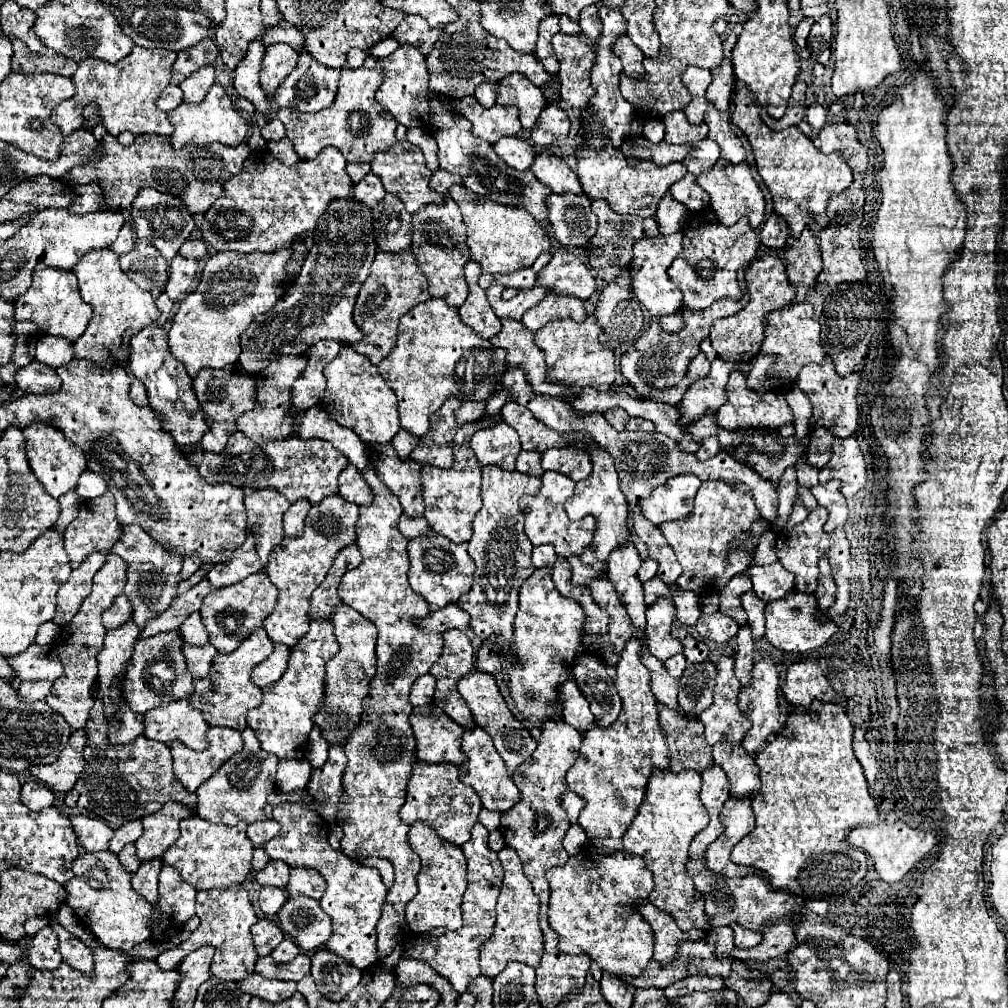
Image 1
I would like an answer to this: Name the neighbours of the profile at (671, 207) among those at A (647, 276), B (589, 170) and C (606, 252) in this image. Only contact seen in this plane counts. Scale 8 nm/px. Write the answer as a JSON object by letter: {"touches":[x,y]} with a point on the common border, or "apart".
{"A":{"touches":[669,233]},"B":{"touches":[660,201]},"C":{"touches":[657,223]}}

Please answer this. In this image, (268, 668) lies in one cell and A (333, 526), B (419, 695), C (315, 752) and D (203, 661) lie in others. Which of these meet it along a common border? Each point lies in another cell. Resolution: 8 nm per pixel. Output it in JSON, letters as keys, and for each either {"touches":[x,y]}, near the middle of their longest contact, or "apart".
{"A":{"touches":[283,644]},"B":"apart","C":"apart","D":"apart"}

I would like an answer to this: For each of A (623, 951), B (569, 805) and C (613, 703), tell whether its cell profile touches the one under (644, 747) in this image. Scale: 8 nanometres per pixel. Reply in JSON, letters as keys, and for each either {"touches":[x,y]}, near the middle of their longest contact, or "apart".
{"A":{"touches":[602,853]},"B":{"touches":[583,801]},"C":{"touches":[621,707]}}

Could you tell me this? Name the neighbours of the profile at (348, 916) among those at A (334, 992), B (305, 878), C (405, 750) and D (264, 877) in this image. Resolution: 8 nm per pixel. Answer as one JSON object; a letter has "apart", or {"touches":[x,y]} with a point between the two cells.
{"A":{"touches":[342,957]},"B":{"touches":[318,872]},"C":{"touches":[376,925]},"D":{"touches":[281,860]}}

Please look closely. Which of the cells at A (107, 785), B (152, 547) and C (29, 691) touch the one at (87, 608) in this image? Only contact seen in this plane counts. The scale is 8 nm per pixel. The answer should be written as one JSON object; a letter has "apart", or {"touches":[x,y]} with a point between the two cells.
{"A":{"touches":[89,712]},"B":{"touches":[126,568]},"C":{"touches":[50,691]}}

